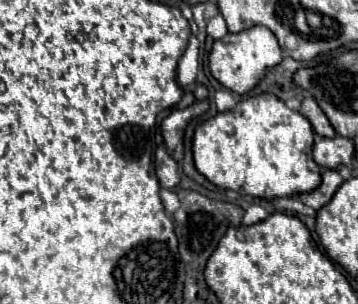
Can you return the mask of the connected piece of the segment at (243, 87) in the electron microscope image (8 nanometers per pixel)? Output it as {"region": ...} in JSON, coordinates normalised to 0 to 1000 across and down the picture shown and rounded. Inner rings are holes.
{"region":[[[709,86],[698,99],[682,99],[676,112],[631,112],[626,125],[598,138],[587,171],[592,250],[659,309],[693,309],[737,257],[737,243],[754,224],[777,217],[782,204],[788,204],[788,164],[777,151],[777,132],[737,86]]]}

